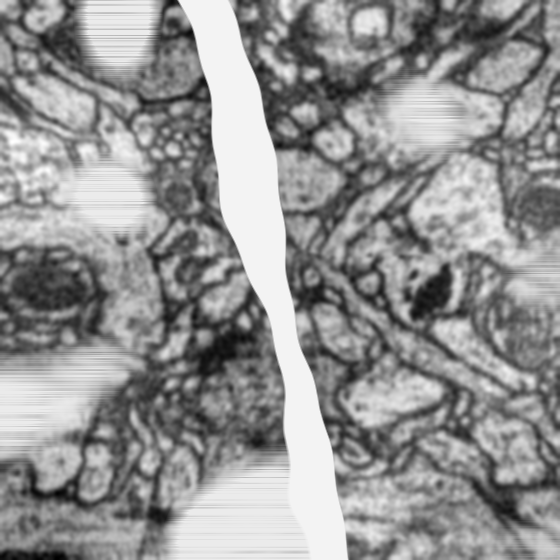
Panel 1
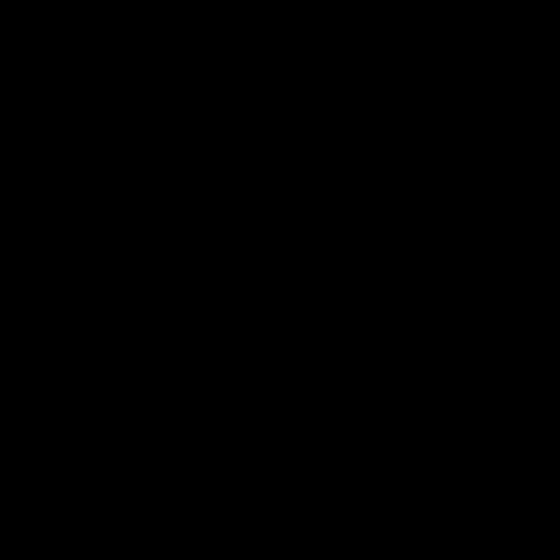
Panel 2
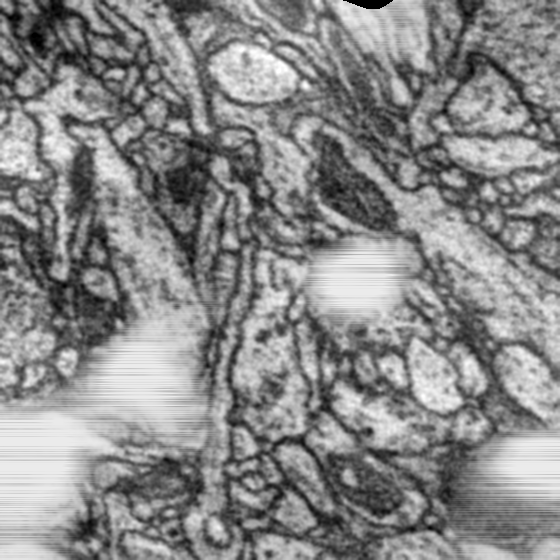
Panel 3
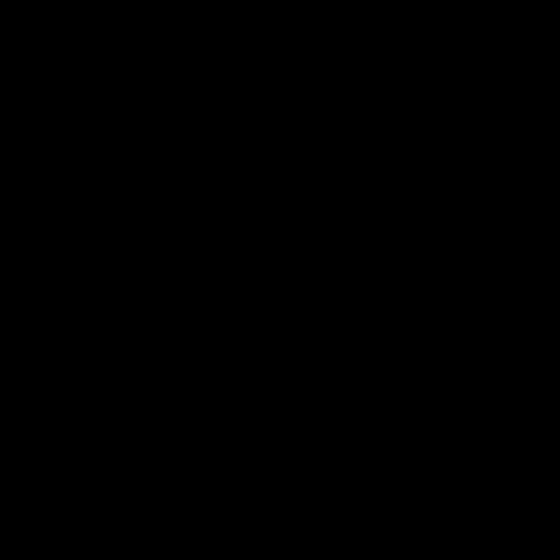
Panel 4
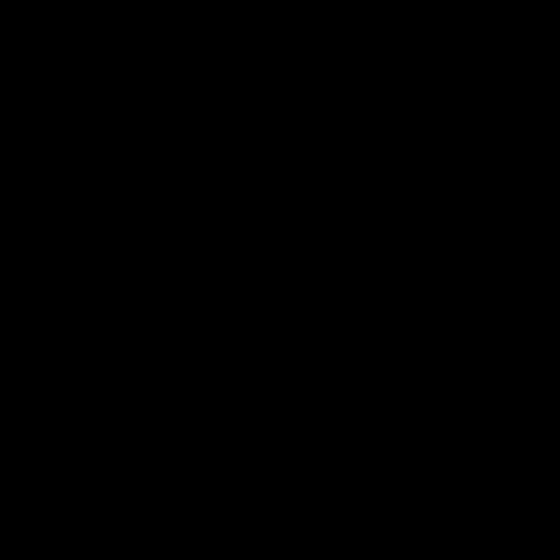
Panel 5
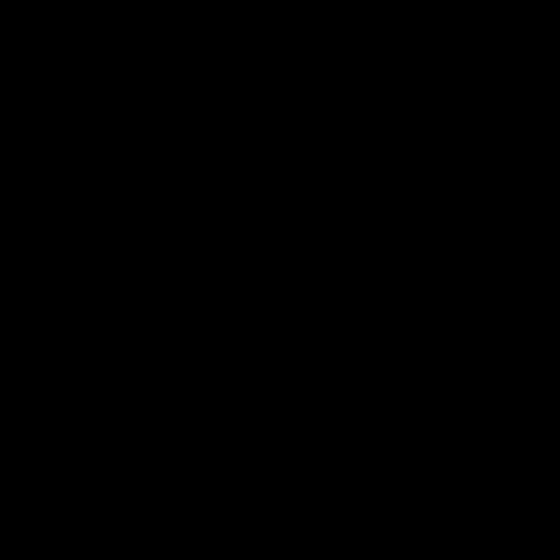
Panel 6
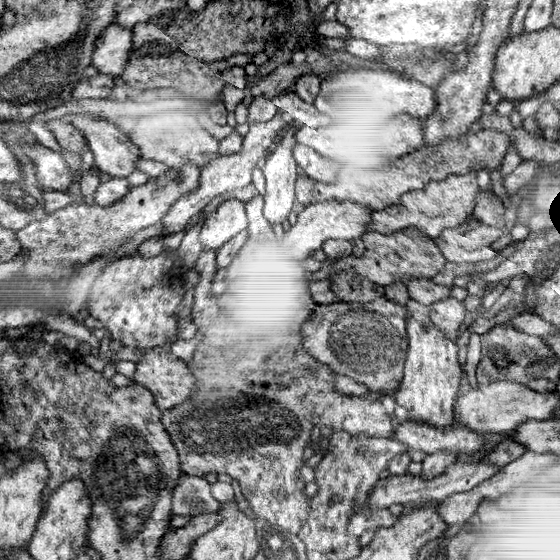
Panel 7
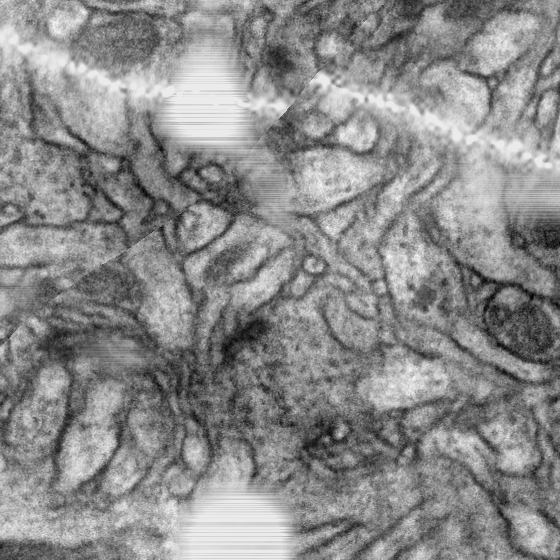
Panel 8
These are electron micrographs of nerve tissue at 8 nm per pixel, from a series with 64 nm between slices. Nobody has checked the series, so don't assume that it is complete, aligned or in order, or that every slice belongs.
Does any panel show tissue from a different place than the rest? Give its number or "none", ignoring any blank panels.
3

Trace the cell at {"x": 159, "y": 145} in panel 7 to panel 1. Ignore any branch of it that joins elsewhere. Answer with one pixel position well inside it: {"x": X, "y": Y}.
{"x": 59, "y": 102}

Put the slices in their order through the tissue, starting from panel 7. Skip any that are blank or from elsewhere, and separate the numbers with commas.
7, 8, 1

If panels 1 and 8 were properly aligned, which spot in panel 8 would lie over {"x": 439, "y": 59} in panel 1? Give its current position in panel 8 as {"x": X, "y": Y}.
{"x": 430, "y": 41}

